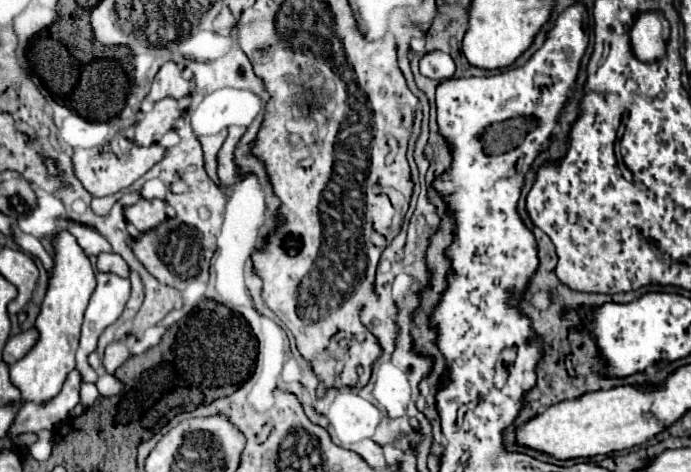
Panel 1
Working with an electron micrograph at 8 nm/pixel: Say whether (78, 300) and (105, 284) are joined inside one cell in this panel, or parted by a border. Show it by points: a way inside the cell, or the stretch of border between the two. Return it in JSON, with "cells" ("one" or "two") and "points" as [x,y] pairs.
{"cells":"two","points":[[75,369],[75,353],[79,346],[81,327],[89,299],[96,287],[96,270]]}

